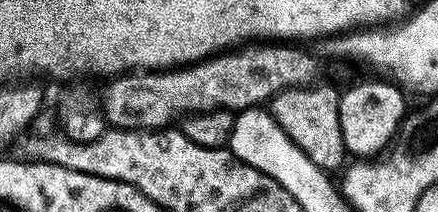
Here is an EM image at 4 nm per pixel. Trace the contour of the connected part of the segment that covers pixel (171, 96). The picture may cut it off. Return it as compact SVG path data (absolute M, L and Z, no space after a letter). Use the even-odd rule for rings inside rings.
M244 44L229 49L195 64L159 72L125 72L113 77L104 90L102 109L104 121L118 130L162 130L194 115L211 110L241 112L252 107L263 107L283 90L310 86L320 74L321 59L315 53L302 50L298 44Z

